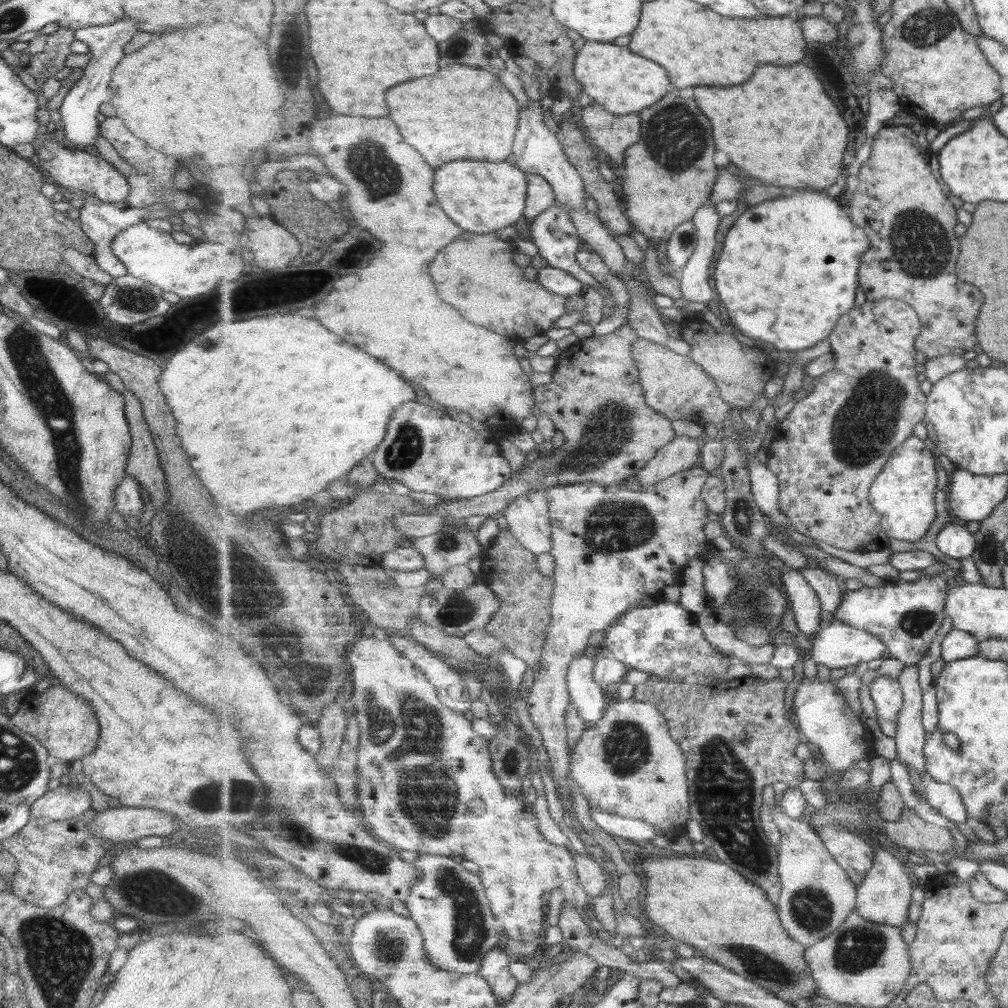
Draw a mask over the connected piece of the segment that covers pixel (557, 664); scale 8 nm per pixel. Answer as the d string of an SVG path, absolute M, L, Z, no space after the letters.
M694 467L685 472L671 476L655 486L642 488L640 492L627 490L623 485L599 485L595 483L579 483L567 486L555 486L546 491L547 504L550 508L552 524L553 549L551 556L555 560L555 590L552 596L552 621L546 636L542 656L542 668L533 671L534 683L527 696L528 712L532 722L540 731L542 742L546 747L550 770L554 780L562 787L562 801L571 809L570 815L575 819L582 831L577 835L584 843L586 855L595 859L607 873L605 850L588 833L588 830L577 820L574 812L574 796L571 794L568 776L572 771L570 761L570 740L566 725L566 710L571 705L568 684L570 662L579 658L589 646L589 638L593 632L606 632L623 615L633 609L635 604L645 598L661 592L667 586L679 585L682 572L692 559L701 559L712 554L712 542L705 534L709 520L710 508L703 500L702 491L711 472L702 467Z

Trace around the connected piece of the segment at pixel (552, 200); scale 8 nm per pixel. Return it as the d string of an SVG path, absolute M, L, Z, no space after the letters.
M525 172L525 174L530 182L525 216L530 222L534 222L539 215L557 202L557 197L551 183L543 175L534 172Z

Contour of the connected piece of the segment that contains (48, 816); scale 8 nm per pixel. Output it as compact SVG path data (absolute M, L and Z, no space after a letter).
M59 785L32 802L28 818L44 818L49 822L69 819L91 808L90 802L89 795L83 789L69 791L67 786Z

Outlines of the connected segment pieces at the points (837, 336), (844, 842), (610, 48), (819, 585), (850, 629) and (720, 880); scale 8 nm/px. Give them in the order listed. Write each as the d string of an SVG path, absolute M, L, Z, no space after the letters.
M885 298L875 302L867 299L862 305L853 307L839 319L838 326L830 334L829 340L836 360L835 368L827 375L815 378L812 383L813 390L800 395L794 401L793 408L777 425L775 436L767 449L767 467L776 474L779 480L779 505L789 517L790 524L801 534L846 551L865 552L889 549L890 536L887 536L882 527L882 516L871 505L870 489L883 468L886 468L886 463L891 459L894 451L914 435L918 423L926 422L928 396L925 396L921 390L921 384L917 380L917 360L915 360L918 350L916 340L922 329L922 321L918 312L908 302L896 298Z
M839 823L818 830L838 863L848 872L850 879L860 886L874 866L876 854L863 838L851 832L845 825L846 823Z
M585 42L577 50L574 74L587 95L617 116L640 113L674 90L662 64L641 56L628 46L617 46L612 42Z
M811 565L804 567L799 572L810 582L815 592L821 599L822 609L834 613L842 606L842 600L845 595L837 575L827 572L821 566Z
M835 617L830 625L824 625L818 636L813 638L811 648L811 659L816 663L823 664L827 668L847 668L847 666L857 666L863 662L877 660L887 654L888 646L879 640L874 634L861 628L855 628L850 624L845 624Z
M649 858L641 873L646 883L645 921L665 930L674 940L690 945L700 956L733 970L735 974L761 985L775 996L790 1002L817 998L819 988L806 960L806 948L791 937L783 927L778 907L769 901L769 895L741 872L729 868L716 858Z

